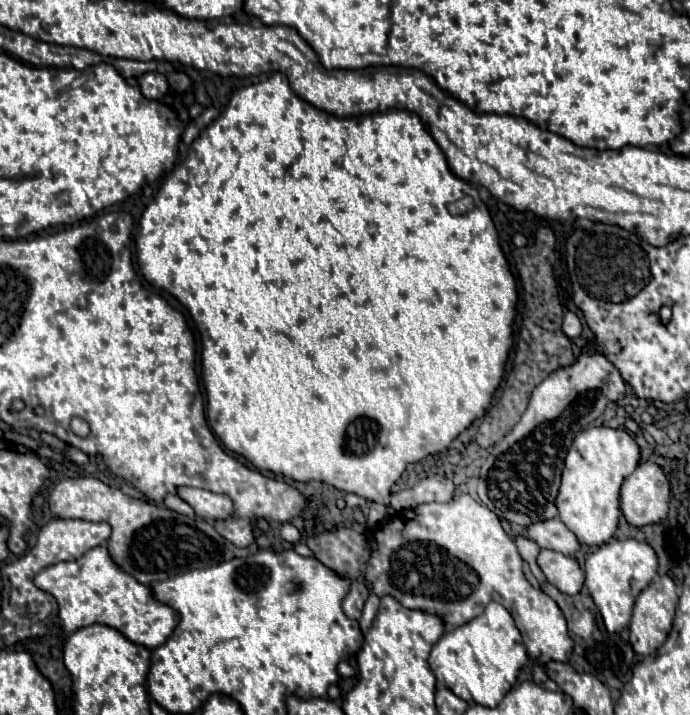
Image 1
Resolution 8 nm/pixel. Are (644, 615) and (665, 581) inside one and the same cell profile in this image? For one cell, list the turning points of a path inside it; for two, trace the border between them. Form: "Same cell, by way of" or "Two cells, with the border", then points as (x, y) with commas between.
Same cell, by way of (647, 595)

